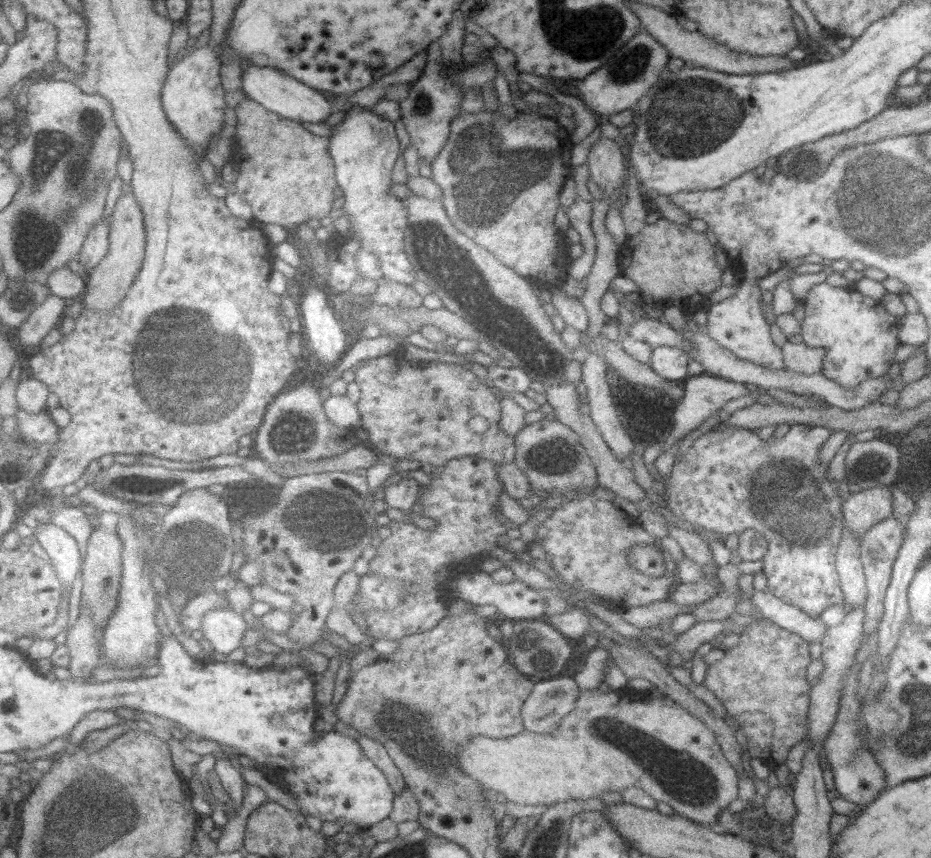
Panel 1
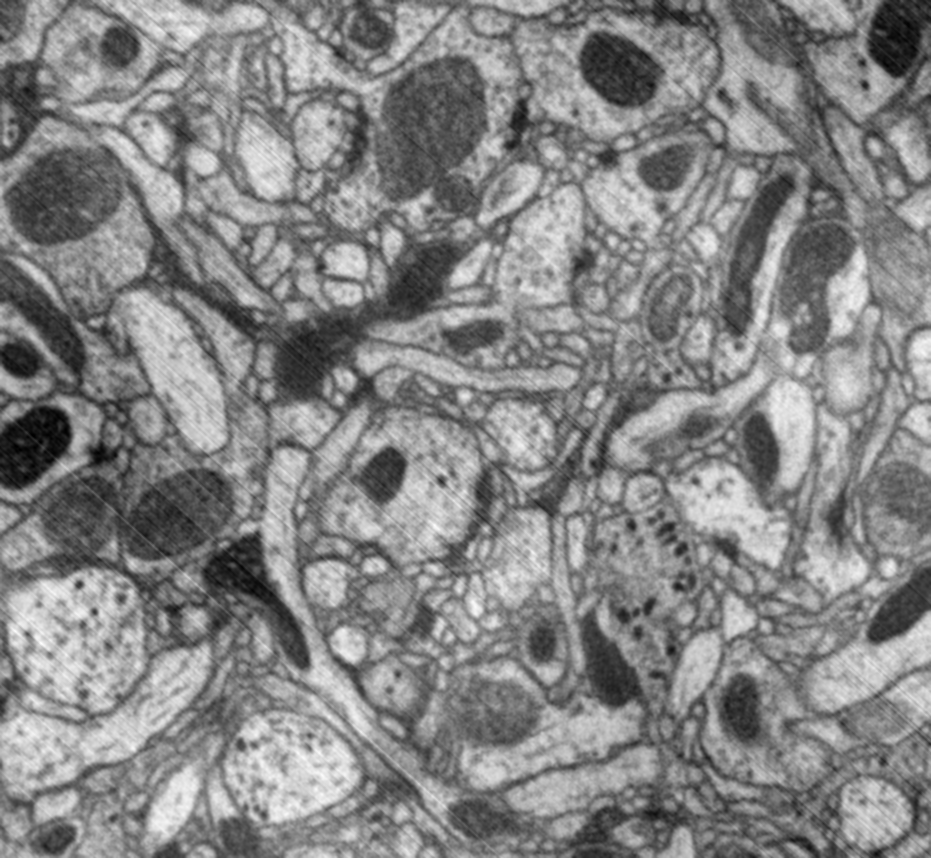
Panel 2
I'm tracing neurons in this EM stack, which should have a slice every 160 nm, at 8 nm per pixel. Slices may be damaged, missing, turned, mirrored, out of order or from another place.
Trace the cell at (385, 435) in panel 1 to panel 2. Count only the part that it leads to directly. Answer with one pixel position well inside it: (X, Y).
(416, 487)

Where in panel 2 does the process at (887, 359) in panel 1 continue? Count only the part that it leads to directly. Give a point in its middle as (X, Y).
(270, 163)

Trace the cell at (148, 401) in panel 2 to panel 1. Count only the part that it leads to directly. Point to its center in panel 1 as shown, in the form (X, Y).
(605, 162)

